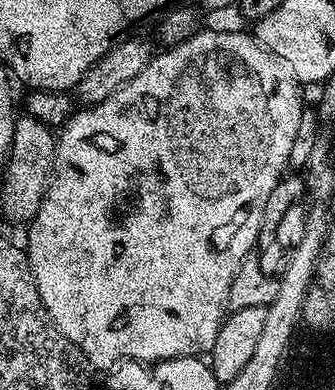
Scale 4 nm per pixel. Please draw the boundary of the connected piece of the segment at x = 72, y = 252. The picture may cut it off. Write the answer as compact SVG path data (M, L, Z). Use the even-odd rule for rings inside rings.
M202 28L191 39L177 45L168 46L158 52L119 91L115 91L98 105L81 107L60 126L55 137L53 167L45 197L41 200L39 211L28 222L29 266L39 291L43 307L57 324L57 330L83 355L97 371L108 371L123 361L156 363L170 361L176 357L195 357L212 350L215 339L221 330L221 323L227 316L229 289L241 270L246 257L254 252L257 236L263 223L263 207L267 207L267 195L275 191L275 183L286 176L291 143L299 128L303 102L301 89L293 72L285 62L273 56L256 36L245 33L228 33L225 29Z

